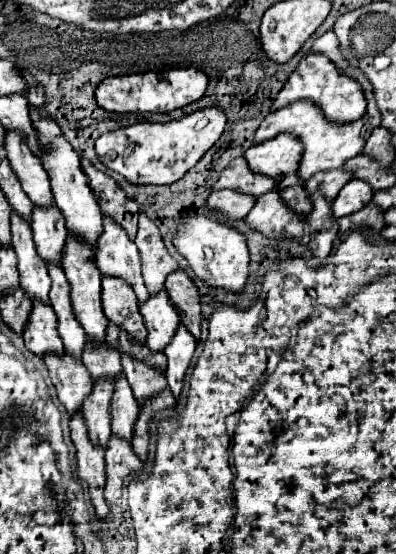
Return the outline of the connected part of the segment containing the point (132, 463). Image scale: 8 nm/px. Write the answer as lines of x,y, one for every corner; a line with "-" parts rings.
111,436
107,452
105,452
105,462
107,462
107,486
105,486
105,500
107,504
113,504
113,500
121,498
125,480
135,474
143,472
143,462
137,458
133,452
131,444
125,440
117,440

